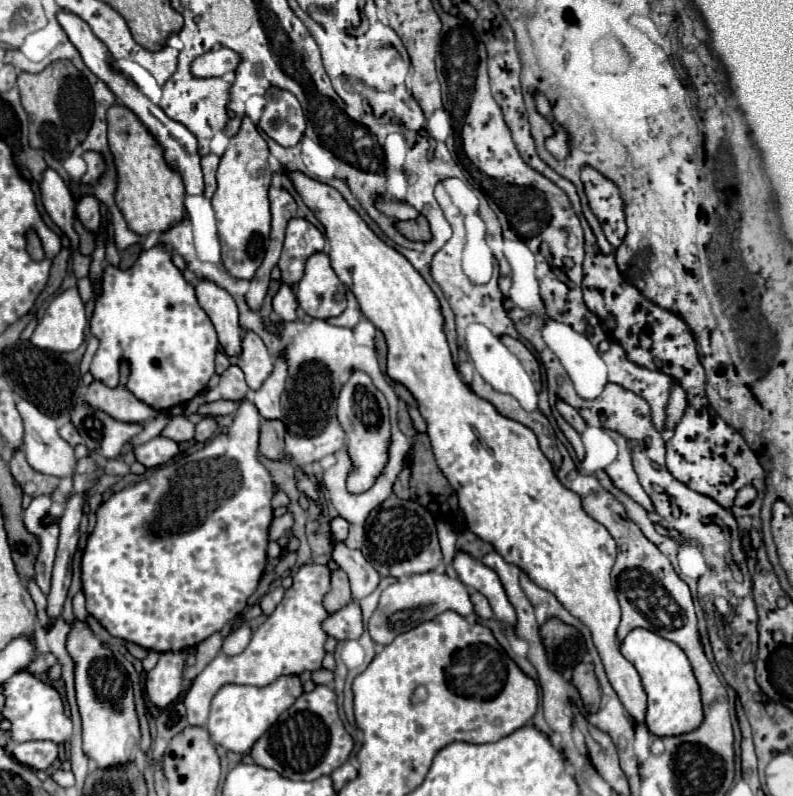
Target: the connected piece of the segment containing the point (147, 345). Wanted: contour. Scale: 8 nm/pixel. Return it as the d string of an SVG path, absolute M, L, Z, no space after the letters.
M159 242L149 250L143 250L137 262L129 270L107 266L101 282L101 296L95 302L91 318L91 334L99 338L99 350L91 362L91 374L107 386L119 384L119 368L125 360L131 366L127 388L147 406L155 410L167 410L193 400L215 374L215 354L219 340L209 316L197 302L195 288L183 278L181 270L171 262L171 250Z

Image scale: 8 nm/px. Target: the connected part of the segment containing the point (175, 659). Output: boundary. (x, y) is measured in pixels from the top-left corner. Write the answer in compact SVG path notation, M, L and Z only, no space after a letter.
M163 652L157 666L147 672L145 692L157 708L167 708L171 702L181 698L185 688L183 668L185 656L181 652Z

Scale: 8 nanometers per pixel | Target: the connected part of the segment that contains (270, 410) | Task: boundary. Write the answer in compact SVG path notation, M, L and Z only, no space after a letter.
M279 354L275 358L275 370L265 380L265 384L249 394L263 418L281 418L279 398L285 390L285 378L287 378L287 358L285 354Z

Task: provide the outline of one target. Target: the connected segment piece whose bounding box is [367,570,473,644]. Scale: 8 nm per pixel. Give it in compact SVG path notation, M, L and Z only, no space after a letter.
M433 570L423 572L423 574L413 574L413 576L397 580L395 584L387 586L381 592L379 606L373 612L367 628L369 628L371 638L377 644L389 644L395 636L415 628L417 624L423 624L423 622L435 618L437 614L441 614L445 610L455 610L461 616L469 616L473 612L473 604L471 604L467 586L459 578L453 578L449 574L439 574Z

